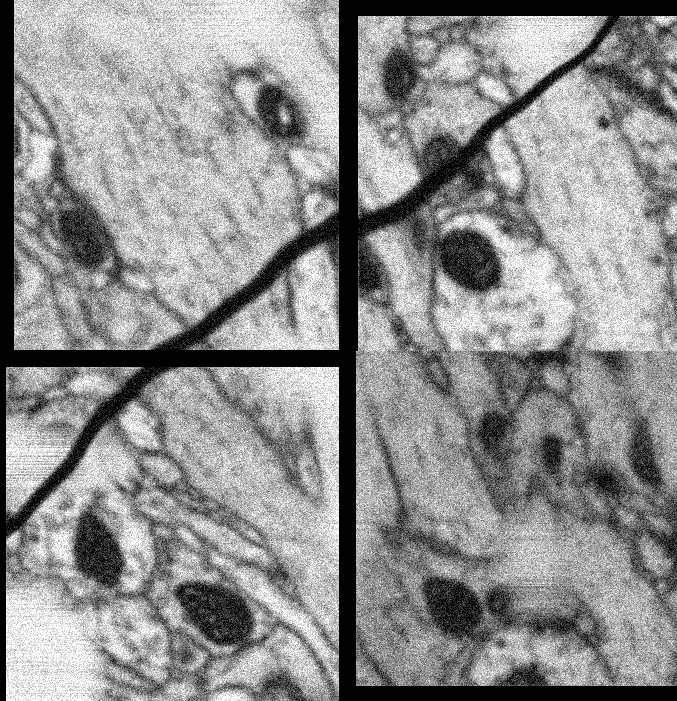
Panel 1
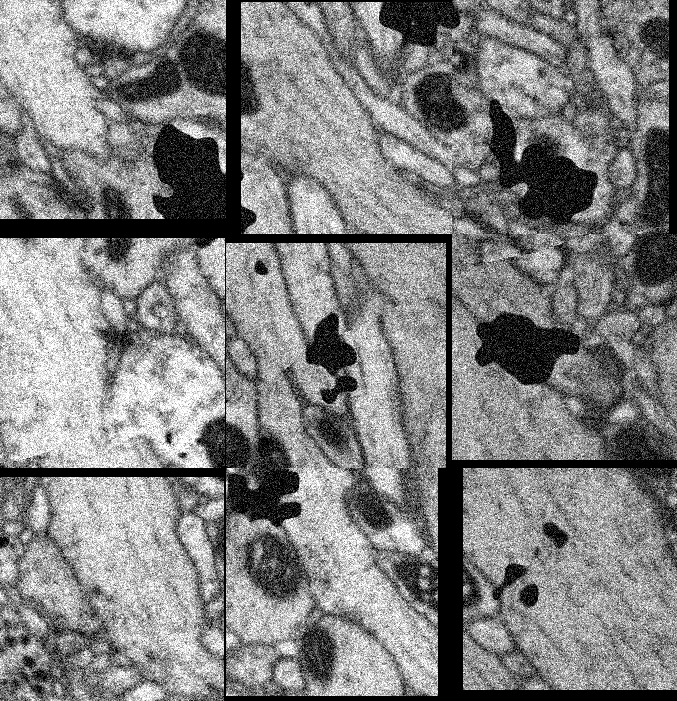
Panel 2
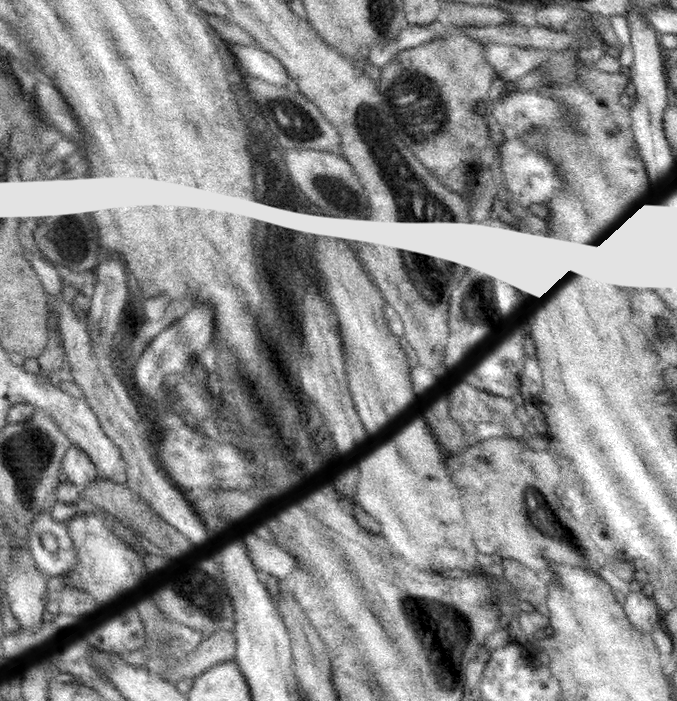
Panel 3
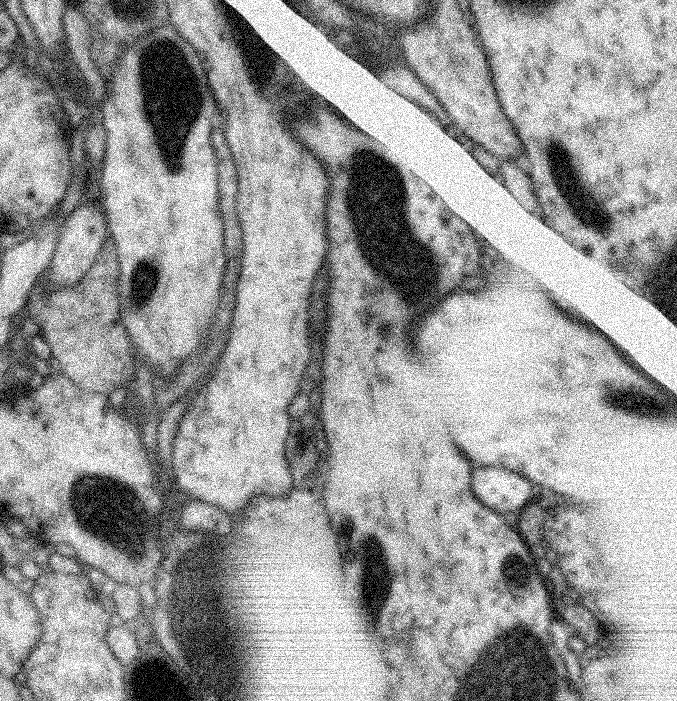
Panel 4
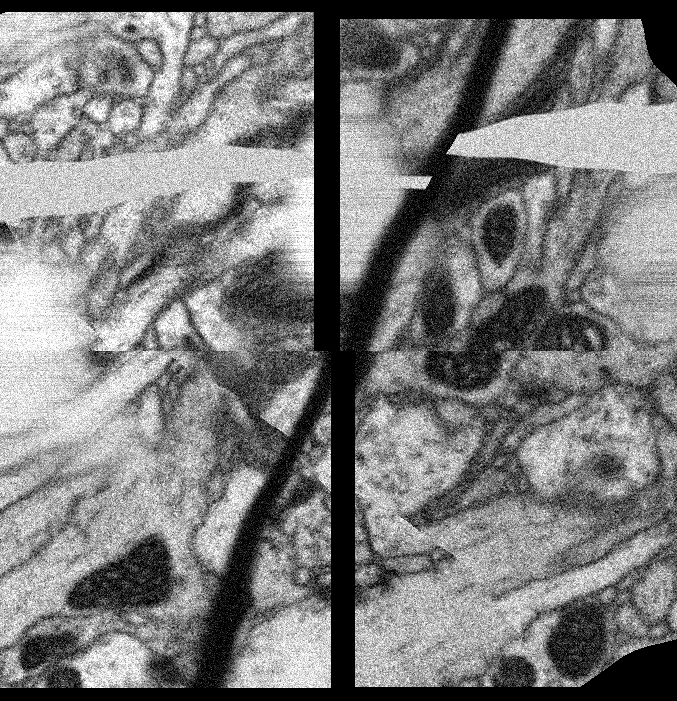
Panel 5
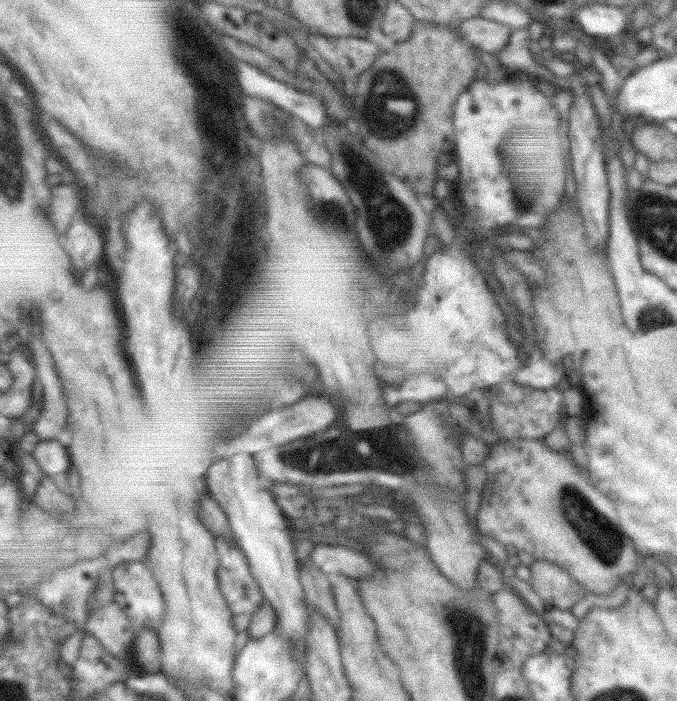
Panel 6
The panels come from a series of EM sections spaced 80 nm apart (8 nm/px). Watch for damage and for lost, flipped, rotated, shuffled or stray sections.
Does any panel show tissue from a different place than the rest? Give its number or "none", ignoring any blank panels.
4

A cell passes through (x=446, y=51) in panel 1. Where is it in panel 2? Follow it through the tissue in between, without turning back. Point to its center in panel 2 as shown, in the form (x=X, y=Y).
(x=252, y=665)

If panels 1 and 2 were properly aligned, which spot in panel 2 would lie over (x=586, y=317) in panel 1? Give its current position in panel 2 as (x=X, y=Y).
(x=87, y=409)

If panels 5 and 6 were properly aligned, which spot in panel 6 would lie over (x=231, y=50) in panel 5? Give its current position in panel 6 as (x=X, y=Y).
(x=31, y=330)

